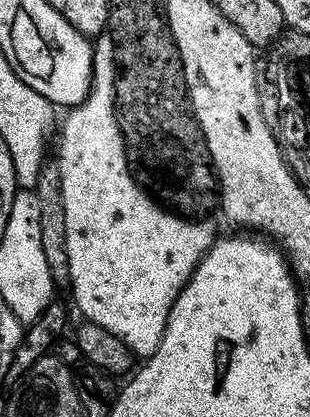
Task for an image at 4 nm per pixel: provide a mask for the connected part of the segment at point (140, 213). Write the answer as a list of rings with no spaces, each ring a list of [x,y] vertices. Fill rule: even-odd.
[[[100,38],[95,41],[92,63],[92,90],[83,102],[69,111],[72,113],[65,120],[63,117],[62,127],[58,132],[58,165],[66,210],[66,253],[72,279],[70,296],[76,299],[87,323],[102,326],[102,330],[110,330],[110,334],[114,334],[130,349],[133,357],[147,358],[154,354],[154,350],[158,350],[158,342],[162,342],[170,310],[178,294],[200,265],[204,253],[212,247],[214,237],[205,227],[205,222],[193,225],[173,220],[162,212],[157,212],[133,188],[124,172],[120,140],[112,120],[112,83],[116,78],[116,65],[111,39]]]

